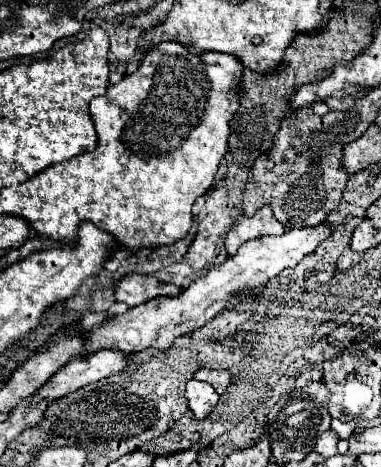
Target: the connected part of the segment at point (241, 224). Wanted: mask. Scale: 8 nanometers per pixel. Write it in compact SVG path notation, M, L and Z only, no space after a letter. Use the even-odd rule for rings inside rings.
M261 207L253 217L245 217L231 227L225 237L227 255L235 255L245 241L265 235L283 235L283 225L271 215L271 207Z

